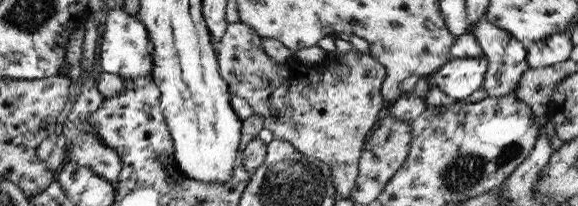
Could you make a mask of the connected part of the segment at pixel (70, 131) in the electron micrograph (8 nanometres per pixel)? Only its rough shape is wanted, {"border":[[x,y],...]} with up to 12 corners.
{"border":[[99,69],[85,74],[65,117],[66,161],[117,186],[121,169],[113,147],[101,144],[88,117],[105,99]]}

